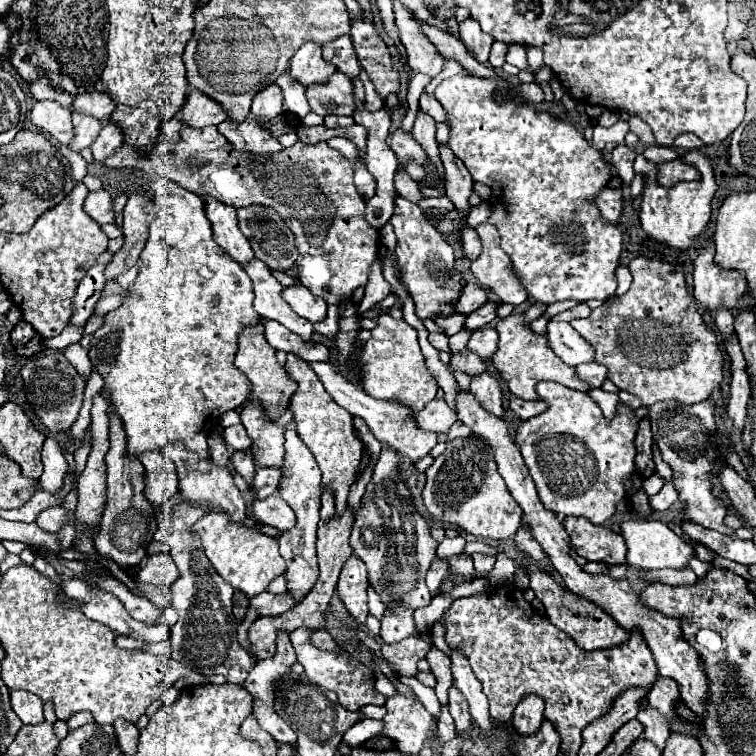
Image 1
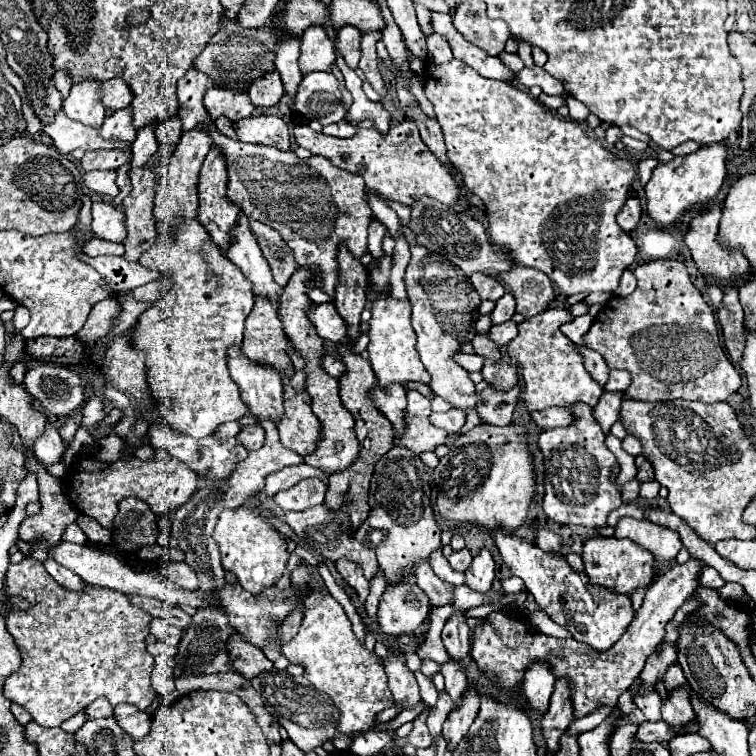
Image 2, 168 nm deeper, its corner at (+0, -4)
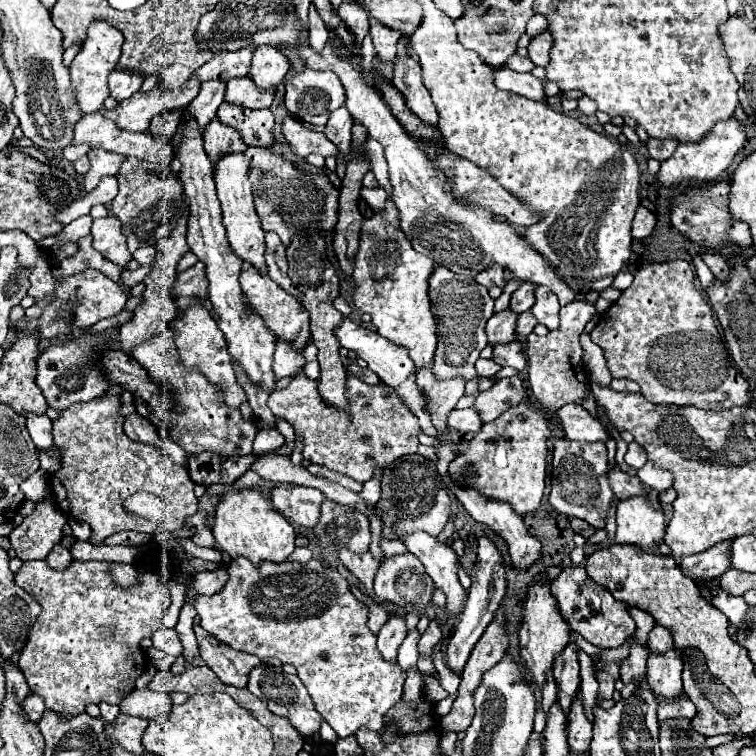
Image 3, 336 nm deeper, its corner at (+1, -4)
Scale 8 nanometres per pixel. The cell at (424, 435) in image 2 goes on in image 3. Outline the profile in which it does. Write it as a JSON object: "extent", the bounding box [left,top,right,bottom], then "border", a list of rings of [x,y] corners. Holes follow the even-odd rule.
{"extent":[417,369,465,435],"border":[[[431,369],[417,371],[417,387],[425,397],[425,409],[431,415],[433,427],[439,435],[445,435],[447,429],[447,413],[455,409],[455,403],[463,395],[465,381],[437,381]]]}

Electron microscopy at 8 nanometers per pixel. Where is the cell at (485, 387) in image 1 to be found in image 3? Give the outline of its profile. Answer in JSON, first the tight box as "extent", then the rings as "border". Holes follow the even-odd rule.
{"extent":[493,341,527,371],"border":[[[511,341],[509,345],[497,345],[493,349],[493,361],[501,367],[513,367],[517,371],[523,371],[523,367],[527,363],[519,341]]]}

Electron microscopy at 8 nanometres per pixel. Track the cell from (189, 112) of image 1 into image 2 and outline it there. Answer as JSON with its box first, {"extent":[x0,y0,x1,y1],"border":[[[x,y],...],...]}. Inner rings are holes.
{"extent":[204,87,256,121],"border":[[[224,87],[210,89],[204,97],[204,105],[212,119],[216,119],[218,115],[224,115],[232,121],[238,121],[256,111],[256,107],[250,105],[250,97],[246,91],[224,89]]]}

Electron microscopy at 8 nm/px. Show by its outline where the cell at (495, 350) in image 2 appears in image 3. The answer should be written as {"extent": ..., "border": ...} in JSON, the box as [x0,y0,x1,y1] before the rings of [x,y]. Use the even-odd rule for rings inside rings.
{"extent":[485,309,517,347],"border":[[[505,309],[501,313],[493,313],[493,317],[487,321],[487,327],[485,327],[489,345],[495,347],[495,345],[511,343],[515,339],[515,335],[513,335],[515,321],[517,321],[517,315],[509,313],[509,309]]]}

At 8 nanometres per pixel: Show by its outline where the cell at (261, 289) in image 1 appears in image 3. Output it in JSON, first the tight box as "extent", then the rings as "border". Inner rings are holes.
{"extent":[215,153,267,277],"border":[[[241,153],[225,157],[225,161],[221,161],[221,165],[217,165],[217,175],[215,175],[217,197],[221,201],[223,225],[227,229],[227,241],[229,241],[233,253],[243,261],[249,261],[251,267],[255,267],[265,277],[267,275],[267,265],[263,259],[265,241],[263,241],[263,229],[259,225],[259,215],[253,207],[251,185],[247,181],[247,167],[249,167],[249,163],[245,161],[245,157],[241,157]]]}

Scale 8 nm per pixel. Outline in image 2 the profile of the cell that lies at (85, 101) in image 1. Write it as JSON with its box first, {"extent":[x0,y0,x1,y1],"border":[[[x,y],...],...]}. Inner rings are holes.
{"extent":[102,79,132,109],"border":[[[108,79],[104,85],[102,85],[102,103],[106,109],[124,109],[126,105],[132,103],[132,91],[130,87],[120,81],[120,79]]]}

